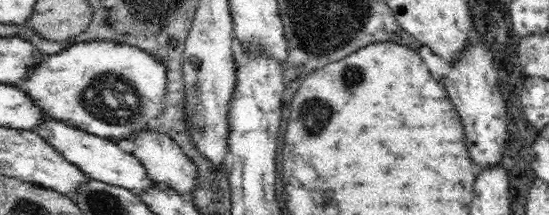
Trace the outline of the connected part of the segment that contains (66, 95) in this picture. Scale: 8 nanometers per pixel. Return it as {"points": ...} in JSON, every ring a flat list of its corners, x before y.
{"points":[[81,42,56,54,42,57,26,76,22,88,31,100,51,119,83,129,95,136,119,141,128,139,135,131,153,127,153,120,165,108,167,67,147,52,115,42]]}

